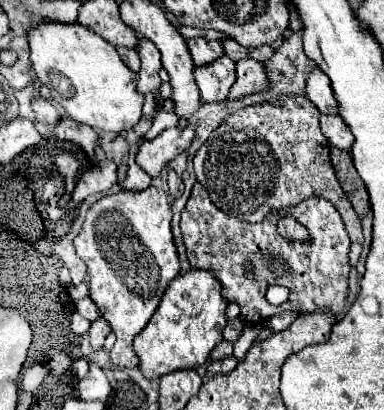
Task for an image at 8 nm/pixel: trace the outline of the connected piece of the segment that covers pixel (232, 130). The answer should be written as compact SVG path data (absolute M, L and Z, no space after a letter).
M288 96L282 102L260 102L254 106L246 106L234 114L230 114L212 134L210 138L198 148L194 154L194 174L198 182L208 190L212 202L226 212L228 216L234 216L238 220L246 222L260 222L268 212L282 210L286 206L294 206L302 202L308 196L322 196L336 204L338 212L342 214L342 220L346 224L346 230L352 240L352 252L350 252L350 266L358 264L360 252L362 252L362 226L360 218L356 216L350 200L342 192L334 168L330 164L330 144L320 132L318 126L320 112L314 108L314 104L304 96Z

